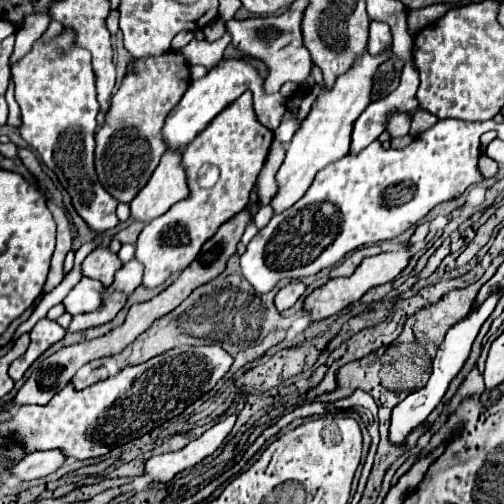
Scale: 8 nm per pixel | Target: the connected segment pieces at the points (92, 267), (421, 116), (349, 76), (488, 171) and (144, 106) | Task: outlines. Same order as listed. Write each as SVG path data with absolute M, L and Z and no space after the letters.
M96 248L96 250L92 250L86 256L86 260L82 262L84 277L100 280L104 286L110 286L114 280L114 274L120 268L122 268L122 262L108 248Z
M416 110L414 118L412 118L412 134L420 134L422 130L428 130L428 126L434 126L438 122L438 118L434 114L428 114L424 110Z
M364 52L364 56L358 58L356 66L350 68L346 74L342 74L330 90L324 88L322 72L320 72L318 66L311 67L311 75L314 76L316 82L322 84L322 92L316 100L316 106L312 106L310 114L306 116L300 130L294 134L294 138L290 140L290 144L286 148L286 158L284 158L284 162L282 162L278 174L276 174L278 192L270 200L274 214L280 214L286 208L294 206L306 194L306 190L312 184L318 170L322 170L324 166L328 166L328 164L340 160L344 154L348 154L352 124L370 102L370 80L372 80L378 64L382 64L388 58L390 56L386 52L376 56L376 58L370 56L368 52Z
M486 154L480 156L480 160L478 160L478 168L480 168L480 172L482 172L486 178L492 178L492 176L498 174L498 164L496 164L492 158L488 158Z
M166 52L158 57L130 58L126 76L118 92L112 96L106 122L96 134L94 166L100 184L118 202L130 204L132 198L146 186L154 168L158 166L166 144L160 136L168 112L180 102L190 84L190 72L184 58L176 52Z

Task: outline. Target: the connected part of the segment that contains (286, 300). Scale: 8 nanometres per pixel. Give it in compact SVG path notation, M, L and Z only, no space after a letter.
M292 282L292 284L284 286L284 288L280 288L280 292L276 294L278 312L282 312L286 308L292 308L296 304L296 300L304 294L304 290L306 290L306 286L302 282Z

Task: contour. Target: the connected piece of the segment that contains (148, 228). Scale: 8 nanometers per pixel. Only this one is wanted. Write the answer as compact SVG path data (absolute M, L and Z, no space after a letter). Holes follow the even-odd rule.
M244 92L240 98L228 104L224 112L220 112L206 126L206 130L202 130L198 138L188 144L188 148L184 148L182 166L186 172L190 196L172 204L168 212L154 218L140 232L136 242L136 260L144 266L142 286L156 288L174 272L182 272L186 266L190 266L202 244L216 234L220 224L248 204L254 180L262 170L272 140L274 132L256 118L252 94ZM204 162L216 164L220 168L220 180L214 188L200 188L196 184L196 172Z

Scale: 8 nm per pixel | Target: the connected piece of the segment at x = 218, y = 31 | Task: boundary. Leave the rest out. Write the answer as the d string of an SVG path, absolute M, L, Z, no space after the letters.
M216 18L214 22L210 22L206 28L204 28L204 34L206 34L206 41L214 42L218 38L224 36L224 20L222 18Z

